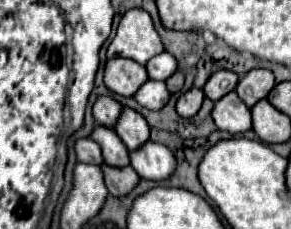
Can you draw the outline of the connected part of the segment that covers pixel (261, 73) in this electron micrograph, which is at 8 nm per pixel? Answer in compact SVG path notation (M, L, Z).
M251 69L247 71L239 83L237 83L237 95L241 97L241 101L251 107L255 105L259 99L265 99L271 91L271 87L275 85L275 77L271 71L267 69Z

